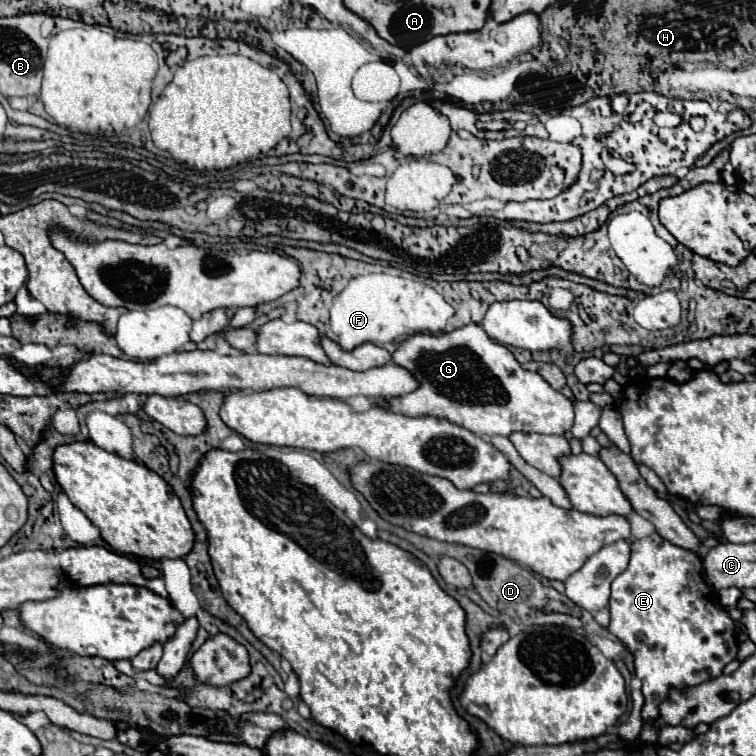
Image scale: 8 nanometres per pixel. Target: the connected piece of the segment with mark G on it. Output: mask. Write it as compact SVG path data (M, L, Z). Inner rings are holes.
M477 324L463 326L459 330L453 330L449 334L415 334L409 340L401 342L401 346L393 352L393 362L407 368L421 386L405 396L391 398L385 402L389 410L395 410L405 416L423 416L431 414L437 418L447 418L477 436L509 436L515 432L539 432L539 434L565 434L571 430L575 412L573 402L565 398L561 392L553 390L537 372L527 372L519 366L519 362L513 358L513 354L493 342L485 330Z

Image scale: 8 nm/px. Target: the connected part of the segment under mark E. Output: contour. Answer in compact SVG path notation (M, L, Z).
M651 534L631 544L631 562L627 570L619 574L611 584L609 610L609 632L615 634L633 654L637 678L641 678L643 682L645 704L641 716L645 722L653 720L659 714L657 704L667 698L669 686L683 690L687 686L695 686L709 678L715 678L723 672L725 664L729 664L739 652L739 642L735 638L731 618L717 604L713 590L703 582L701 558L695 552L673 546L657 534Z

